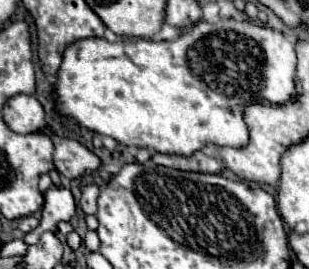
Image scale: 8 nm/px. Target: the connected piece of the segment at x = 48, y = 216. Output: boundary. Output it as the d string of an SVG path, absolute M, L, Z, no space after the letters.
M52 185L50 193L44 195L44 207L42 207L42 219L40 219L40 225L31 232L27 233L23 240L28 245L34 245L38 243L40 237L46 231L52 231L56 233L58 231L58 223L60 221L70 221L72 215L74 215L74 209L76 209L76 203L74 203L74 197L68 189L64 187L56 187Z

